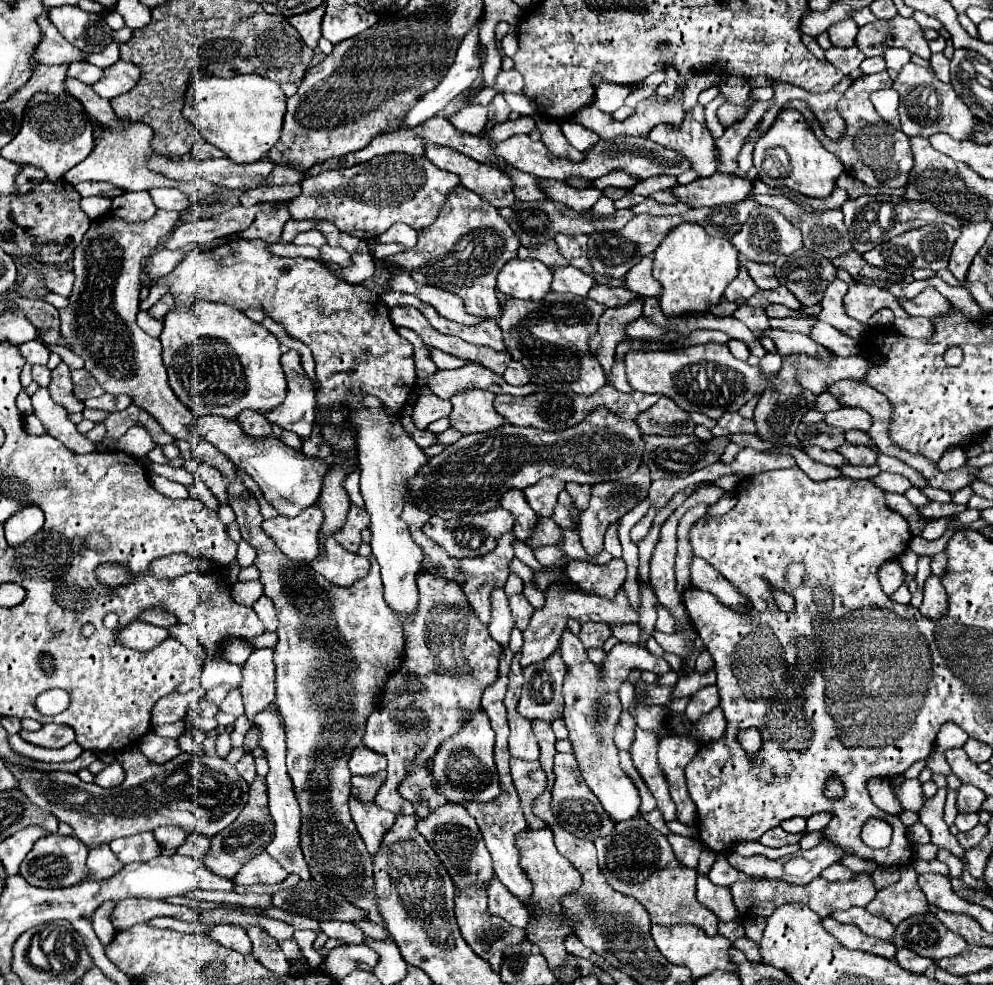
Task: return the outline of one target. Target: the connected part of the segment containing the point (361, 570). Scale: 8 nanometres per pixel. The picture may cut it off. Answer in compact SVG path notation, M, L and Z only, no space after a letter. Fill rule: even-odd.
M333 537L323 539L323 553L319 553L309 565L337 587L351 587L371 569L369 557L345 551Z

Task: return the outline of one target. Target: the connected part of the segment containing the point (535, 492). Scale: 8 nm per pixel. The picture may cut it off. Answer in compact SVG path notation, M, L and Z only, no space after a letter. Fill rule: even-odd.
M545 477L541 481L537 481L535 485L523 489L527 503L531 505L531 509L537 515L543 517L551 517L551 511L557 503L557 495L559 491L565 489L565 483L561 479L553 479L553 477Z

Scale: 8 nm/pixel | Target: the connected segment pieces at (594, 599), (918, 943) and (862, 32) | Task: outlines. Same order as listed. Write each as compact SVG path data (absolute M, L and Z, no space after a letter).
M549 587L545 607L537 609L533 613L529 627L523 631L525 643L523 643L523 649L521 649L521 667L549 659L559 645L559 639L561 639L561 633L567 625L567 619L571 619L571 617L583 619L583 621L603 621L603 623L611 625L611 623L637 623L639 613L629 605L629 599L627 599L623 587L617 591L617 595L613 599L605 599L605 597L589 595L589 593L581 593L581 591L561 593L561 591Z
M919 915L909 917L905 923L897 925L897 939L893 939L897 947L907 947L917 955L929 957L933 961L943 957L959 955L967 949L965 939L961 935L949 931L937 917Z
M895 15L891 21L879 19L875 23L859 27L855 45L867 57L883 55L883 51L889 47L903 47L923 59L931 57L929 45L923 37L923 29L913 19L903 19L901 15Z

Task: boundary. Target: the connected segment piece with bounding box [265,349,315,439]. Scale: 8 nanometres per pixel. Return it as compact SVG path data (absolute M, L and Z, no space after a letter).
M294 349L282 354L280 363L287 379L285 401L273 411L265 413L265 417L305 439L315 425L315 385L307 377L301 356Z

